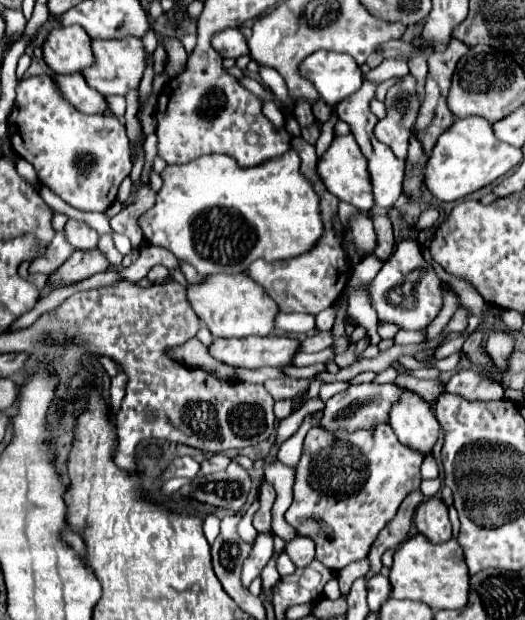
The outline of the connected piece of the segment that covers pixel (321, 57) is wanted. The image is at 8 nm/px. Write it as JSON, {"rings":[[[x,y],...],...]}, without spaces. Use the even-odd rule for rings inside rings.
{"rings":[[[316,51],[304,59],[300,69],[328,105],[340,103],[362,87],[364,75],[356,61],[346,53]]]}

